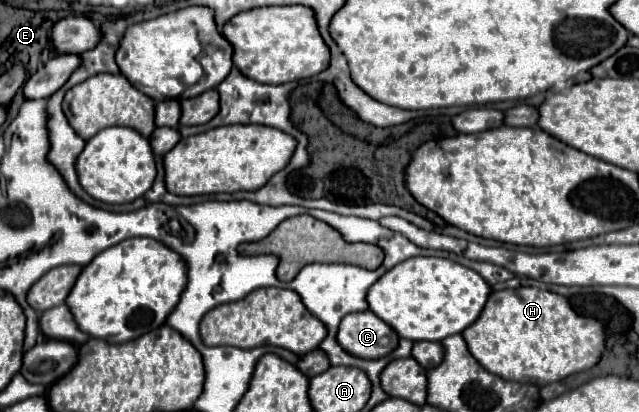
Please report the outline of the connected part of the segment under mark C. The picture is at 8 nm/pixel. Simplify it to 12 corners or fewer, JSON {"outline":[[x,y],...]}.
{"outline":[[370,310],[340,322],[338,344],[356,358],[382,358],[398,334]]}

